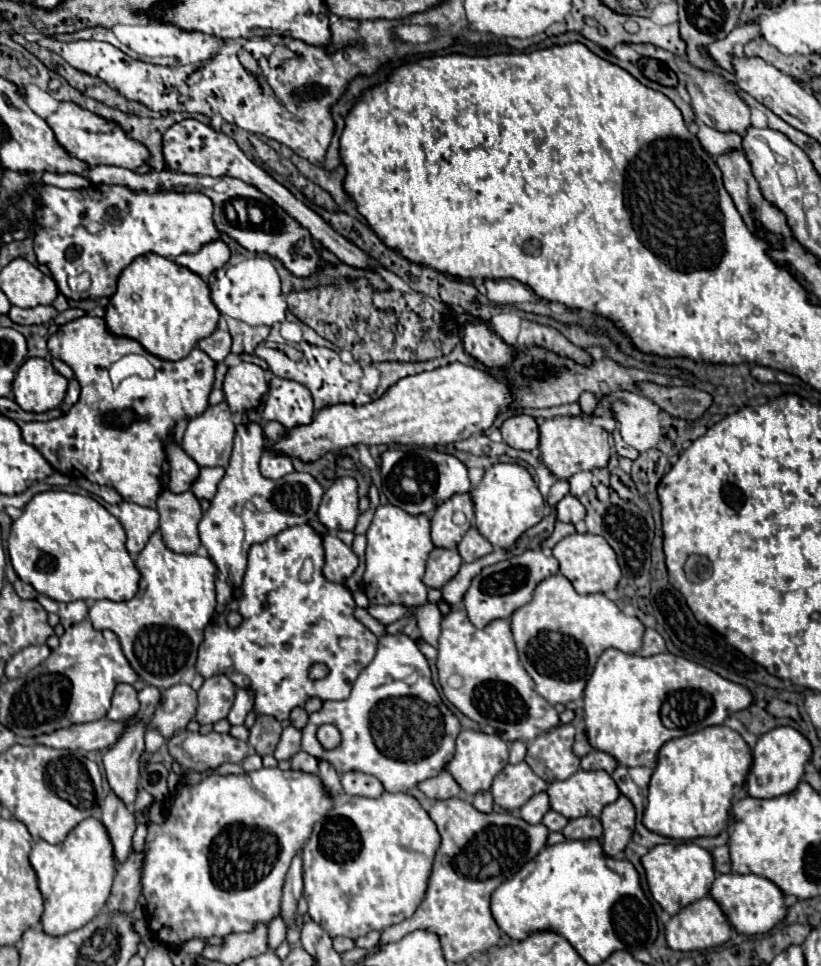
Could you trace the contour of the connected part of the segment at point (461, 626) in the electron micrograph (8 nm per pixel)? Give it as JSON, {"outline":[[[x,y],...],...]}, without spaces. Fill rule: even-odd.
{"outline":[[[464,610],[450,612],[442,620],[436,668],[444,696],[470,720],[492,726],[506,742],[532,742],[542,732],[560,724],[556,708],[534,692],[534,682],[518,660],[510,622],[506,620],[494,620],[478,630],[470,624]],[[452,674],[464,678],[462,688],[452,690],[446,684]]]}

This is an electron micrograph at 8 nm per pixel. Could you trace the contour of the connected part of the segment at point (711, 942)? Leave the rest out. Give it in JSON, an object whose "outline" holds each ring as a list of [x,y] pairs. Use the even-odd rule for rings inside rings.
{"outline":[[[702,898],[684,906],[664,924],[664,936],[670,950],[704,950],[724,944],[732,934],[732,926],[720,906],[710,898]]]}

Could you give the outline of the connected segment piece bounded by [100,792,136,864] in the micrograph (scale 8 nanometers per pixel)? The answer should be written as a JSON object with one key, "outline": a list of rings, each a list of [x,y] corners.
{"outline":[[[112,792],[106,796],[106,800],[102,802],[100,808],[102,808],[100,822],[104,824],[104,828],[106,828],[106,832],[108,832],[110,840],[112,840],[114,856],[116,856],[116,862],[120,864],[130,854],[132,834],[136,830],[134,814]]]}

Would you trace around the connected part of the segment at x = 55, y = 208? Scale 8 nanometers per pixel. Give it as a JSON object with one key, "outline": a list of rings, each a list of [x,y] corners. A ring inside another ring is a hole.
{"outline":[[[100,184],[100,188],[90,186],[86,190],[62,190],[56,186],[44,186],[42,192],[44,206],[38,212],[42,230],[34,230],[34,252],[38,264],[46,264],[58,284],[58,290],[70,298],[70,300],[84,300],[84,298],[96,298],[104,296],[110,298],[116,292],[116,280],[120,272],[138,256],[144,256],[148,252],[160,254],[164,258],[176,258],[182,252],[198,252],[204,244],[220,238],[214,220],[212,220],[212,200],[200,192],[136,192],[128,190],[128,186],[108,186]],[[90,222],[100,222],[104,230],[100,234],[90,234],[86,226]],[[88,272],[90,274],[90,288],[84,292],[74,292],[68,286],[70,276],[80,276]]]}

